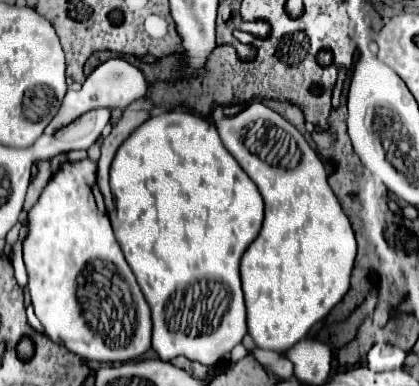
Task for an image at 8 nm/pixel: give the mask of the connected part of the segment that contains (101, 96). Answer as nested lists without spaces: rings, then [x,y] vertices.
[[[109,58],[103,64],[99,64],[87,76],[87,80],[83,82],[81,90],[77,90],[77,92],[68,91],[65,94],[65,100],[63,100],[59,112],[51,120],[51,124],[45,128],[45,134],[55,134],[59,128],[71,124],[81,114],[85,114],[89,110],[95,110],[95,108],[121,108],[121,110],[125,110],[131,102],[143,98],[147,94],[147,90],[149,90],[147,78],[145,78],[145,74],[137,66],[133,66],[131,62],[127,62],[123,58]]]

